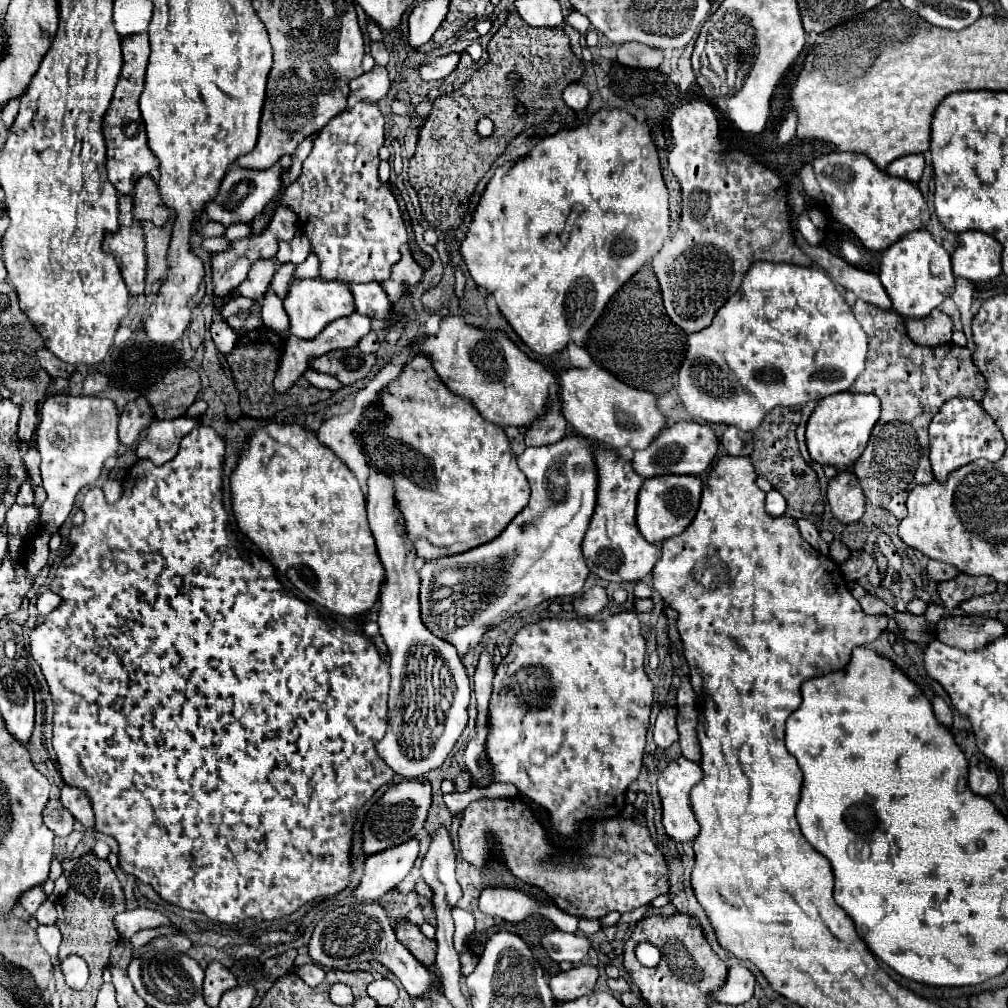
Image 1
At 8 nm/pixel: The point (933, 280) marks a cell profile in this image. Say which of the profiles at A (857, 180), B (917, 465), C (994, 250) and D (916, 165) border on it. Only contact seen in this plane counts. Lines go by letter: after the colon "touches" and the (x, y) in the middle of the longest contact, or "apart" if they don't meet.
A: touches (900, 237)
B: touches (898, 313)
C: touches (951, 266)
D: apart

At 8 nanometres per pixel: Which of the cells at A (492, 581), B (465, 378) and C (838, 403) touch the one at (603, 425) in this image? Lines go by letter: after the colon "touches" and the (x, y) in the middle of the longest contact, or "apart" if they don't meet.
A: touches (580, 435)
B: touches (558, 381)
C: apart

